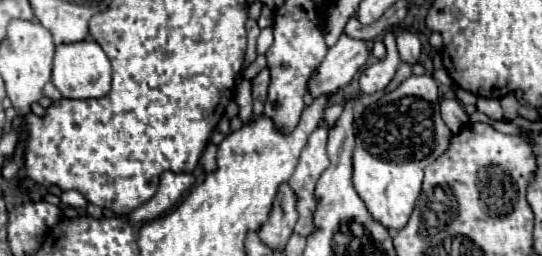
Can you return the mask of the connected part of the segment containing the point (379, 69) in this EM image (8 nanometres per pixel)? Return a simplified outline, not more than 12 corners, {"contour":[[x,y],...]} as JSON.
{"contour":[[386,31],[386,59],[372,63],[360,75],[364,95],[386,89],[400,55],[394,33]]}

